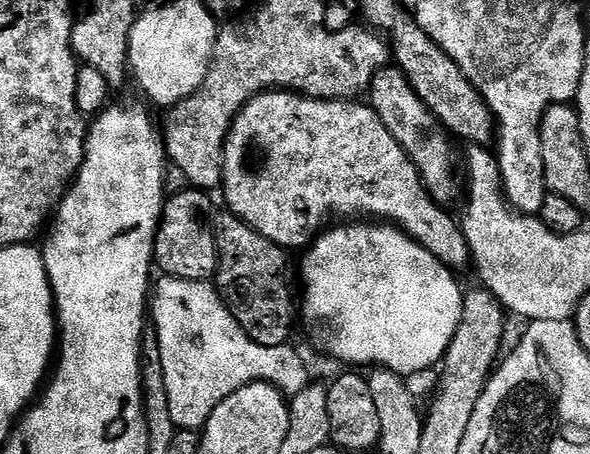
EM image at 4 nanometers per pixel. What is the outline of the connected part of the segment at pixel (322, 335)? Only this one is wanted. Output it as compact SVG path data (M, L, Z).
M348 222L343 226L332 226L327 230L320 233L319 236L316 237L315 240L312 241L310 247L307 249L306 255L308 257L304 260L304 308L302 304L302 324L305 324L308 327L308 336L312 339L312 344L316 348L321 348L322 351L325 352L328 356L333 356L336 360L341 360L342 363L348 364L344 366L360 366L356 364L376 364L377 369L387 370L389 372L397 372L398 375L403 376L405 378L411 378L415 372L424 372L427 370L431 364L439 365L441 361L444 359L444 355L446 354L446 350L450 346L450 342L454 338L454 334L458 330L458 322L462 318L462 306L464 305L464 298L462 295L462 287L460 288L460 284L455 280L453 269L448 268L446 265L442 263L438 258L434 258L434 254L430 254L430 250L426 250L417 240L412 240L404 231L400 228L397 228L387 222Z

